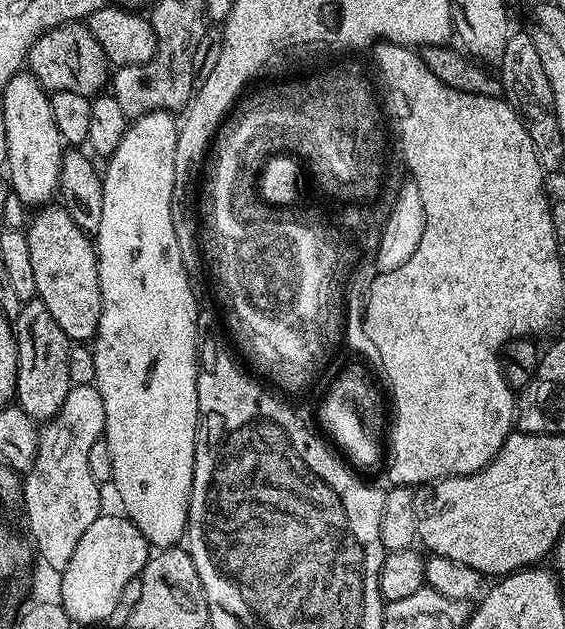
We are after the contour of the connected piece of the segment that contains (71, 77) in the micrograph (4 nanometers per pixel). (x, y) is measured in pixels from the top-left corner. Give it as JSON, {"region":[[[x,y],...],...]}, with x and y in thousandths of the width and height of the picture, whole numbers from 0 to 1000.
{"region":[[[140,33],[112,37],[90,49],[80,49],[55,75],[48,107],[85,148],[113,145],[166,154],[193,132],[193,102],[186,84],[179,72],[172,72],[172,59],[165,59],[156,43]]]}

